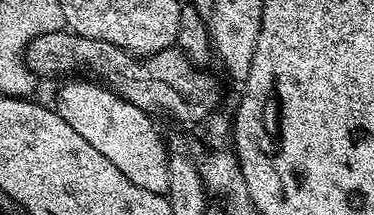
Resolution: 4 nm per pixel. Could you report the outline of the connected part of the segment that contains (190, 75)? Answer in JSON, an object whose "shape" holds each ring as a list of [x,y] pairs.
{"shape":[[[63,30],[35,38],[24,59],[38,78],[89,74],[97,83],[105,84],[124,98],[124,102],[132,102],[132,106],[144,110],[151,118],[171,116],[182,124],[201,125],[219,107],[217,78],[201,72],[202,68],[189,60],[177,46],[140,57],[120,46],[112,46],[112,42],[100,42],[100,38],[84,38]]]}

